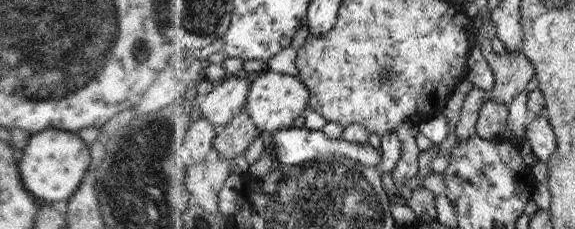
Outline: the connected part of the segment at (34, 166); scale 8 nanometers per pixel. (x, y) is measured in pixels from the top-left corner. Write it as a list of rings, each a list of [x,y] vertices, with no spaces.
[[[46,128],[31,134],[24,157],[17,165],[26,189],[37,198],[64,205],[80,187],[90,163],[90,149],[77,132]]]

